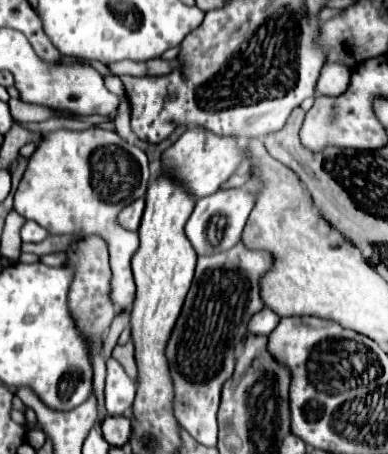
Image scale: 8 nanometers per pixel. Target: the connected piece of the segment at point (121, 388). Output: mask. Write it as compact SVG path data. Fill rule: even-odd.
M113 357L107 359L107 381L105 381L105 407L109 415L123 415L133 405L137 385L127 377L123 365Z

